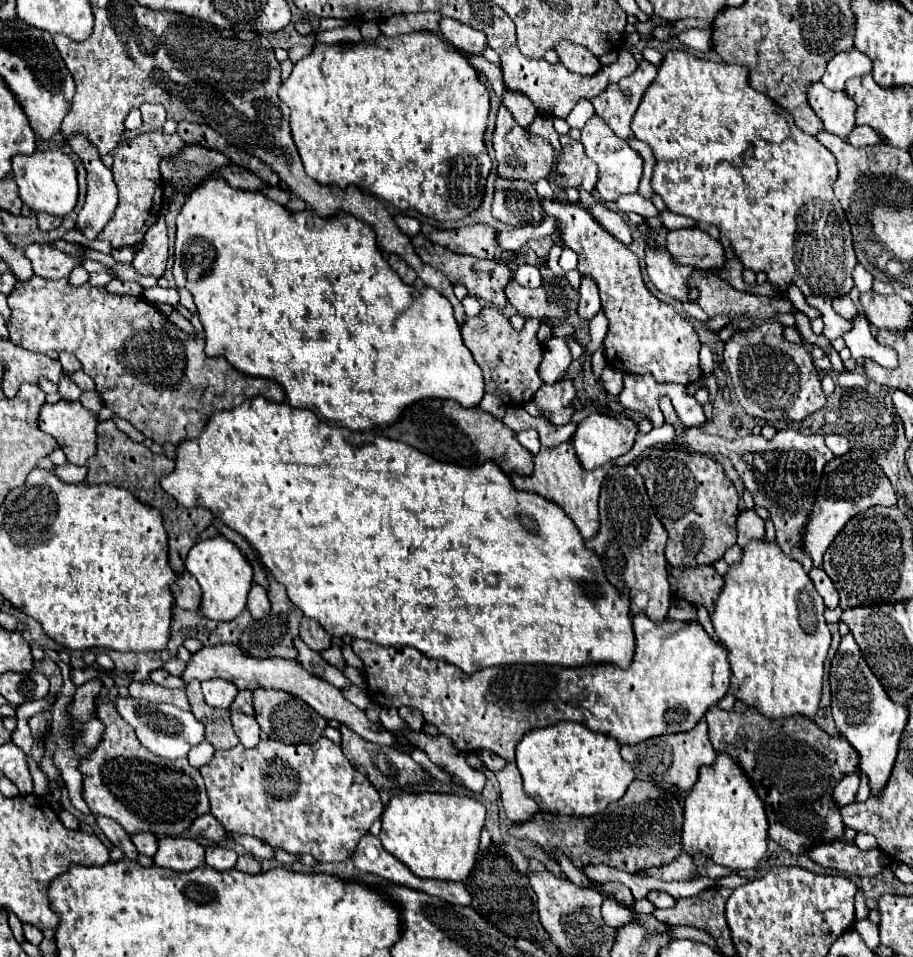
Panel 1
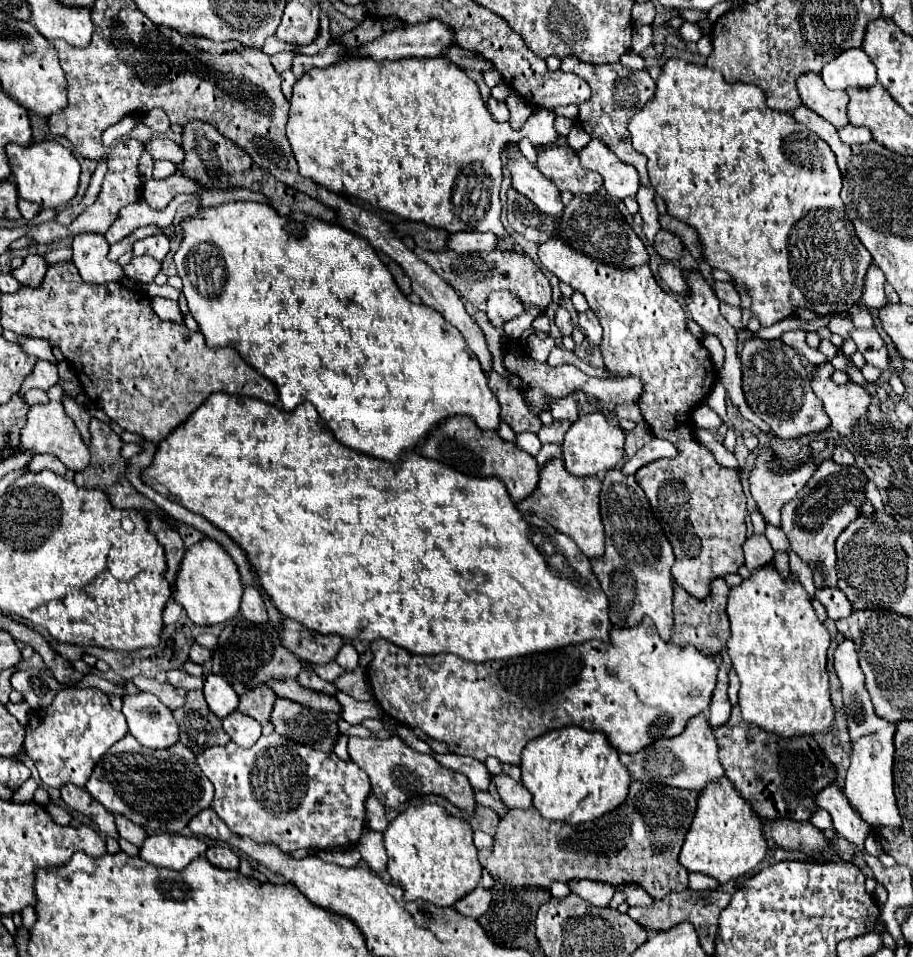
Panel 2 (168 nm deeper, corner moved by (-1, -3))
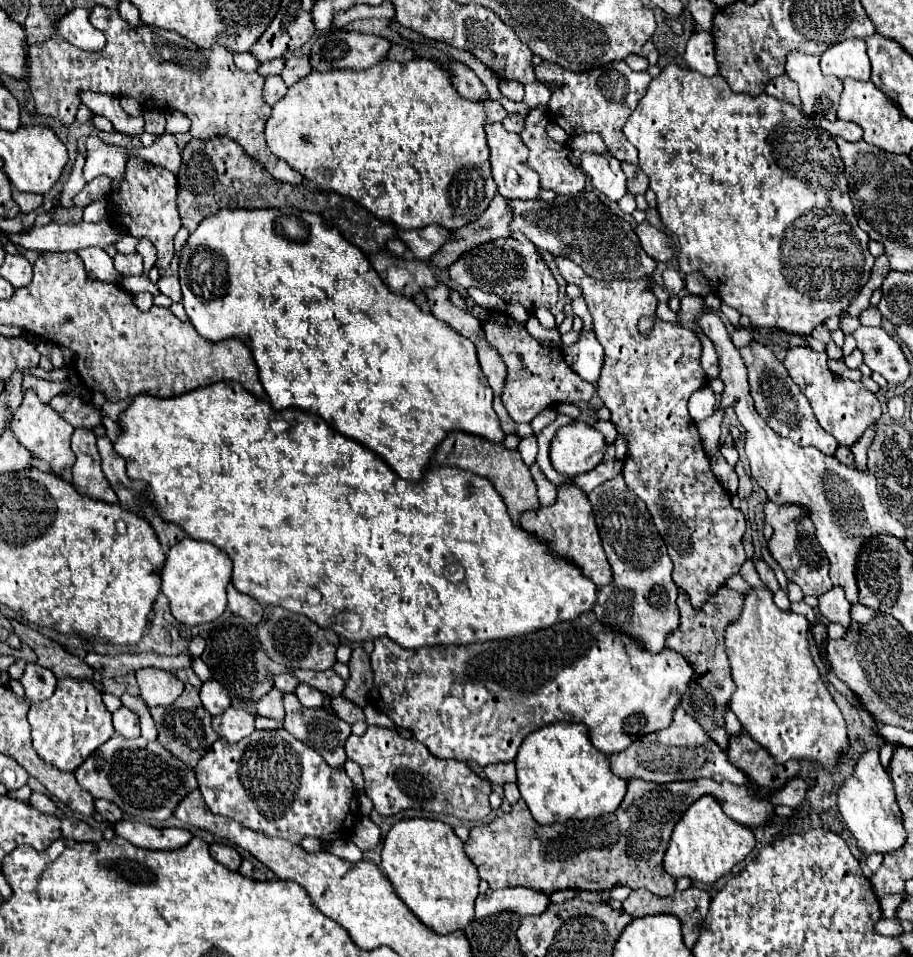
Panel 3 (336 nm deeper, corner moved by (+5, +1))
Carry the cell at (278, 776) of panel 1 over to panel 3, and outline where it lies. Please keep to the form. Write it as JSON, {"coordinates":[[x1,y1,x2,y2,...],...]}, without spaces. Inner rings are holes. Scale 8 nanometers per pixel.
{"coordinates":[[254,730,252,736,234,746,226,744,224,738,216,740,204,754,204,760,200,760,196,766,196,780,208,808,214,814,232,818,256,832,280,836,294,844,300,844,300,840,306,836,320,838,322,842,342,840,352,832,352,826,360,814,352,780,346,776,344,768,330,768,320,754,296,740,286,730]]}

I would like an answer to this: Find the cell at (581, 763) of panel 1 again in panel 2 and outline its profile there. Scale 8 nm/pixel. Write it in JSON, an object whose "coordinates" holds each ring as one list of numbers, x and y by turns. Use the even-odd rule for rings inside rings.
{"coordinates":[[578,726,550,730,530,740,522,750,522,784,534,798,534,808,548,820,560,820,572,826,600,818,620,806,628,796,632,782,628,768,618,760,618,752,600,732,588,732]]}

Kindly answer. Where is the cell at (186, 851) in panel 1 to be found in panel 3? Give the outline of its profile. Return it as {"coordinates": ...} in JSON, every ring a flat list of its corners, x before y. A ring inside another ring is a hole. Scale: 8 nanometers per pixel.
{"coordinates":[[120,820,114,824,114,832,126,838,130,844,148,850,176,850,192,840,192,834,182,828,156,828,138,820]]}

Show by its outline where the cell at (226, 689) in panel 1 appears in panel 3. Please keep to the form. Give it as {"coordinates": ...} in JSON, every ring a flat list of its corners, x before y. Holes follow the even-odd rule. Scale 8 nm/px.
{"coordinates":[[208,680,208,682,202,684,200,700,202,700,204,708,206,708,212,716,222,714,222,712,230,706,230,696,228,696,228,692,226,692,224,686,220,686,220,682,216,682,216,680]]}

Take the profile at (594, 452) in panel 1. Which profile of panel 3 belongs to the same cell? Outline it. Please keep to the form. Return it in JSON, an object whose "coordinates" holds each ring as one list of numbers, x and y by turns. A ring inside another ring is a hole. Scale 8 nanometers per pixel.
{"coordinates":[[584,422,562,426,550,444,550,462,562,476,578,476,590,472,604,456,604,436]]}

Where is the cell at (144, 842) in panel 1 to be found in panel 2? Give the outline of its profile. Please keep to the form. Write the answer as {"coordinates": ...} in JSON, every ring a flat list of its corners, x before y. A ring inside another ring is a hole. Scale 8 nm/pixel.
{"coordinates":[[116,816,116,826,118,826,120,836,122,836,122,838,126,838,128,842,132,842,132,844,134,844,134,846,138,846,138,848,144,844,144,840,146,840,146,836,148,836,144,828,136,826,134,822,130,822,130,820,122,818,122,816]]}

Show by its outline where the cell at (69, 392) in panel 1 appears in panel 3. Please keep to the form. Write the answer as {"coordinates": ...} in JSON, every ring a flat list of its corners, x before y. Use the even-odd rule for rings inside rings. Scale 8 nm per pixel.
{"coordinates":[[76,428,72,434,72,450,76,462,72,466,72,484,80,494,116,504,118,496,110,488,100,468,100,454,96,450,96,436,88,428]]}

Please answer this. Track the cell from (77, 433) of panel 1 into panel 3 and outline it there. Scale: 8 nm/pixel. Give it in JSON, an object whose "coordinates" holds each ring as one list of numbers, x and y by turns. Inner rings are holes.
{"coordinates":[[34,390,24,392,24,400,12,418,12,430,20,444,26,446,36,458,46,462,54,474,60,474,64,466,72,466,76,458,74,452,70,450,70,436,74,428,50,404,44,404]]}

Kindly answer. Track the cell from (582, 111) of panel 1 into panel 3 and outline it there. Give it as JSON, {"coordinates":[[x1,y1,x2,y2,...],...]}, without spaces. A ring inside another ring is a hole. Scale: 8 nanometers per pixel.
{"coordinates":[[532,82,532,84,526,84,526,96,524,96,524,102,530,106,530,108,538,108,538,106,546,106,548,100,550,100,550,90,546,84,542,82]]}

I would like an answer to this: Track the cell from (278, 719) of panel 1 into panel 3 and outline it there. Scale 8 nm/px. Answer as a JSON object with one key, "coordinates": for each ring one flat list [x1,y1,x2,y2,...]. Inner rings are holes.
{"coordinates":[[284,694,284,708,286,708,286,718,284,718,284,728,296,736,300,742,306,746,314,748,318,754,322,754,330,766,344,766,346,754,344,754,344,742,350,736,350,724,340,722,332,712,324,708,304,708,294,694]]}

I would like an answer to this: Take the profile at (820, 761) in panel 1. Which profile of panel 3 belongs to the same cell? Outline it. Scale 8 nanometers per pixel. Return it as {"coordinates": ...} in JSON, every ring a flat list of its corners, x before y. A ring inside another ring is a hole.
{"coordinates":[[744,730,738,736,730,738,730,748,726,754,734,766,742,768,748,774,748,778,758,782,756,786,768,792,780,788,786,780,794,778,800,770,800,764,796,760,776,764,768,754,768,750,764,750,752,738,748,738]]}

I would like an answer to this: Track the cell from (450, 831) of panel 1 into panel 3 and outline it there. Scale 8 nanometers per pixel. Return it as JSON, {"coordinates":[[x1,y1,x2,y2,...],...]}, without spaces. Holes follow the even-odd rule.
{"coordinates":[[424,818,400,820,392,826,382,848,382,870,396,888,400,900,436,934,464,930,474,922,474,900,480,878,468,862,462,840,448,824]]}

